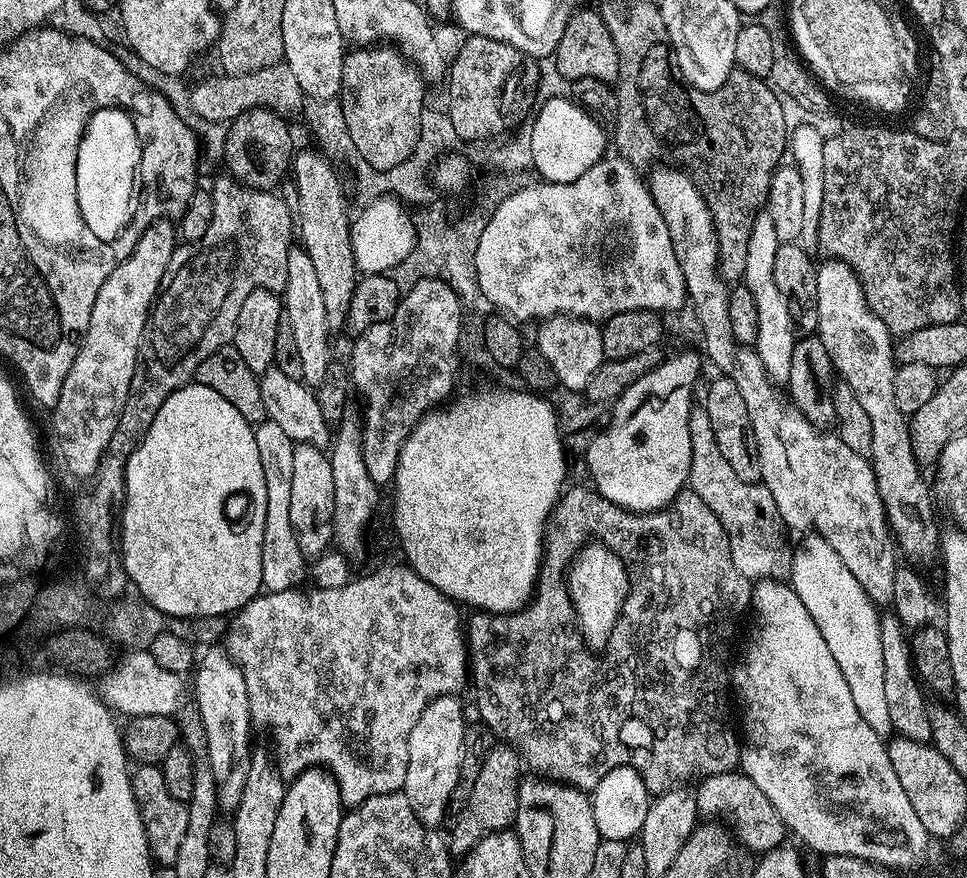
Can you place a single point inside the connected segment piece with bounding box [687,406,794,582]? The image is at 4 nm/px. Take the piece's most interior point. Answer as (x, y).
(758, 544)

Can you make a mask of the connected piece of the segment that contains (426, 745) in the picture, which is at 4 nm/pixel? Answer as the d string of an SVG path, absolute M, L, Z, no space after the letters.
M459 695L440 696L432 700L422 710L414 730L408 739L408 765L403 793L407 796L414 814L424 825L435 829L444 820L448 804L453 803L452 792L460 783L460 764L466 759L464 746L464 708L460 705Z

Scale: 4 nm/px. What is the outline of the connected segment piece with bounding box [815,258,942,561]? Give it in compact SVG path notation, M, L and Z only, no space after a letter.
M825 259L816 269L818 278L818 326L815 335L819 336L822 346L826 346L826 354L830 354L832 365L836 367L837 377L850 390L854 390L854 398L866 410L870 417L871 441L868 456L874 474L878 494L884 503L884 513L888 516L888 524L899 549L916 560L936 560L940 550L941 527L936 526L936 514L932 506L932 492L924 481L921 465L912 453L912 430L906 414L898 406L894 398L894 378L898 367L897 357L894 355L894 336L889 332L886 322L878 318L870 310L860 285L856 272L846 262Z

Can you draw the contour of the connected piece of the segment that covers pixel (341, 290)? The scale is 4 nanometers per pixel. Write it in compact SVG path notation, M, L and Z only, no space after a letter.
M312 146L297 151L290 165L290 180L296 183L294 216L298 221L298 240L314 262L323 305L326 306L326 322L332 330L343 329L347 325L350 298L358 279L354 251L351 249L348 200L344 197L344 188L336 170L337 165Z

